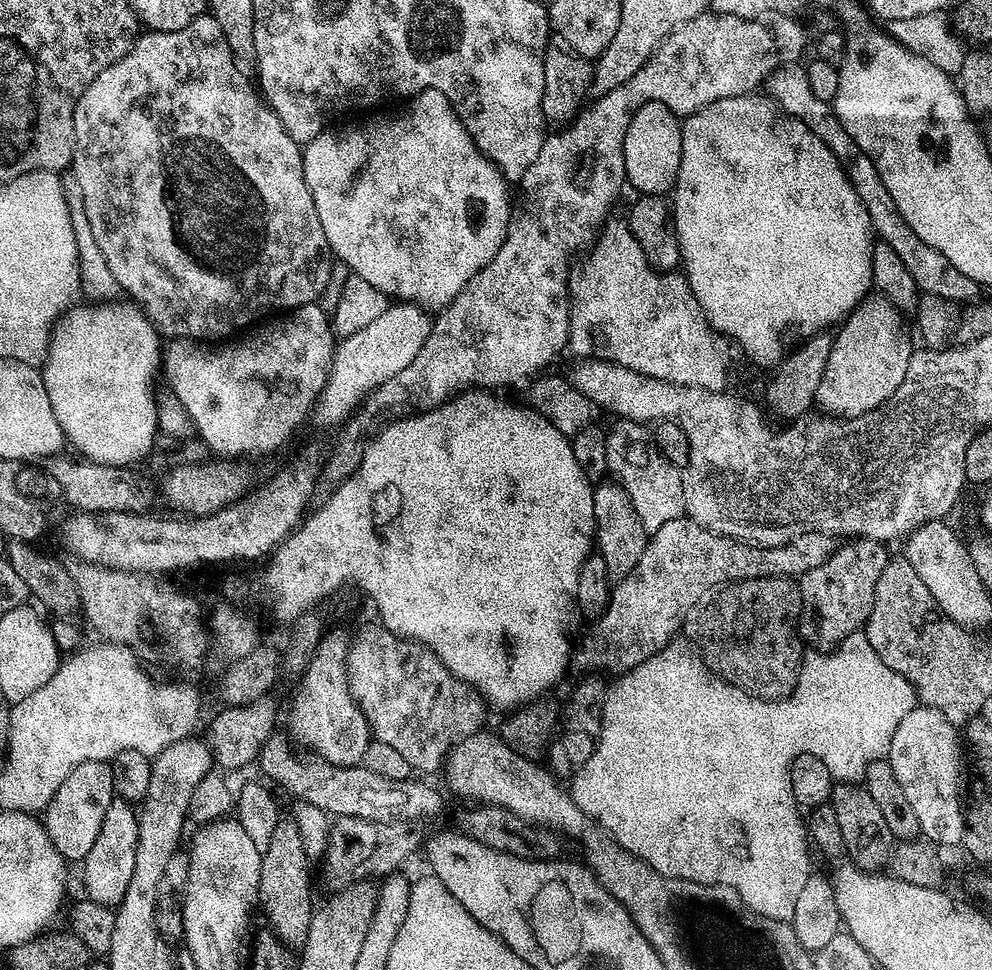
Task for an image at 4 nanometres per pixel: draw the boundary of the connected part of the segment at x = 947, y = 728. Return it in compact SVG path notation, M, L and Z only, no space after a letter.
M918 706L894 730L886 759L918 818L920 836L936 846L959 845L966 823L966 804L962 796L960 800L960 775L966 772L966 756L958 728L938 710Z

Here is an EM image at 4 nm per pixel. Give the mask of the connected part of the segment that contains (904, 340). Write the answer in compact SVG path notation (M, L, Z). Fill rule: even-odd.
M865 298L861 300L848 319L839 325L832 341L830 362L826 362L826 374L822 374L822 383L818 385L816 404L821 413L833 418L851 418L881 408L902 386L906 370L912 361L914 345L908 341L908 332L904 329L905 317L888 300L883 298Z

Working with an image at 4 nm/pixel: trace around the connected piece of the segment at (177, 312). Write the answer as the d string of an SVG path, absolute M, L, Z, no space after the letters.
M201 14L182 30L145 31L121 60L106 66L106 70L102 70L102 74L98 74L98 78L94 78L90 86L86 86L82 98L78 98L76 103L76 141L70 172L73 172L71 175L80 187L94 239L119 287L132 295L129 297L144 309L144 315L168 338L197 342L223 341L236 334L231 332L236 332L239 328L251 329L257 322L268 318L263 316L268 316L271 312L288 314L293 308L317 303L330 282L334 257L326 242L322 222L318 222L314 198L303 174L304 153L301 145L290 138L282 122L276 119L272 109L262 99L261 93L254 84L252 89L252 84L247 79L249 77L236 64L236 58L222 34L222 26L218 26L211 14Z

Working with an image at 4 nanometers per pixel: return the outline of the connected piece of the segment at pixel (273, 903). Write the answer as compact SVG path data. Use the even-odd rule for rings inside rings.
M292 822L281 823L270 846L260 857L259 907L269 920L270 930L285 949L303 949L306 934L310 934L310 922L314 911L312 904L312 872L308 869L310 859L300 843L299 830Z

